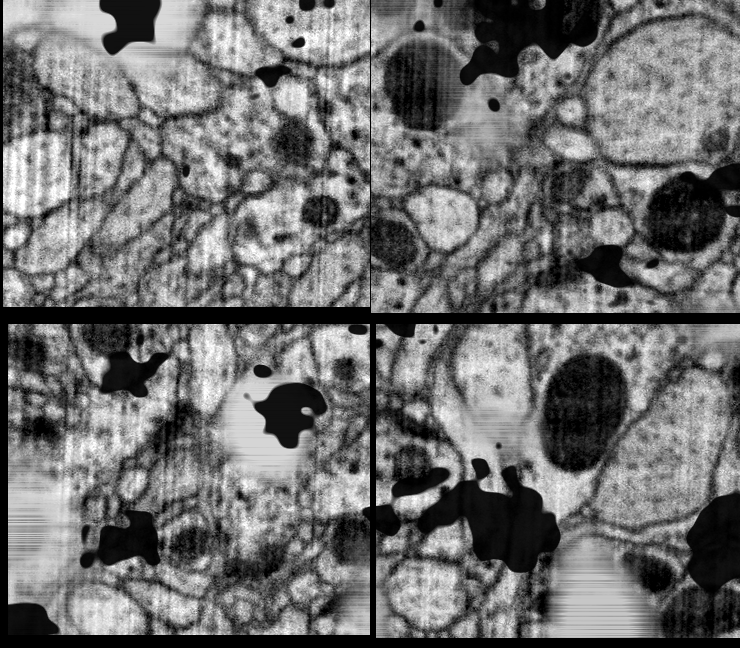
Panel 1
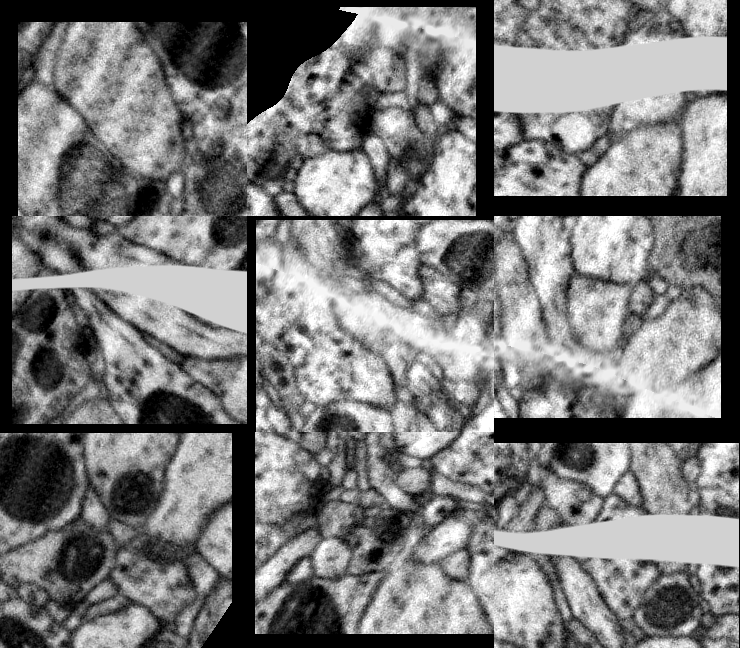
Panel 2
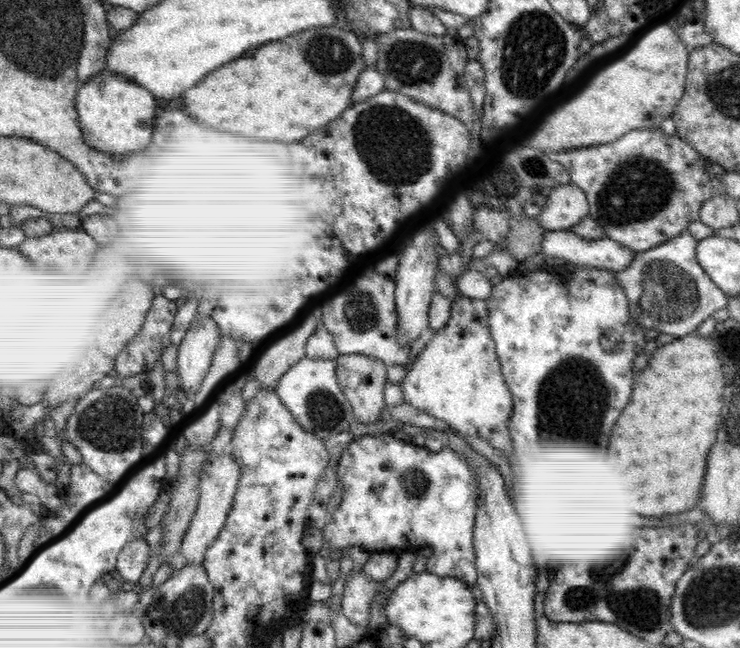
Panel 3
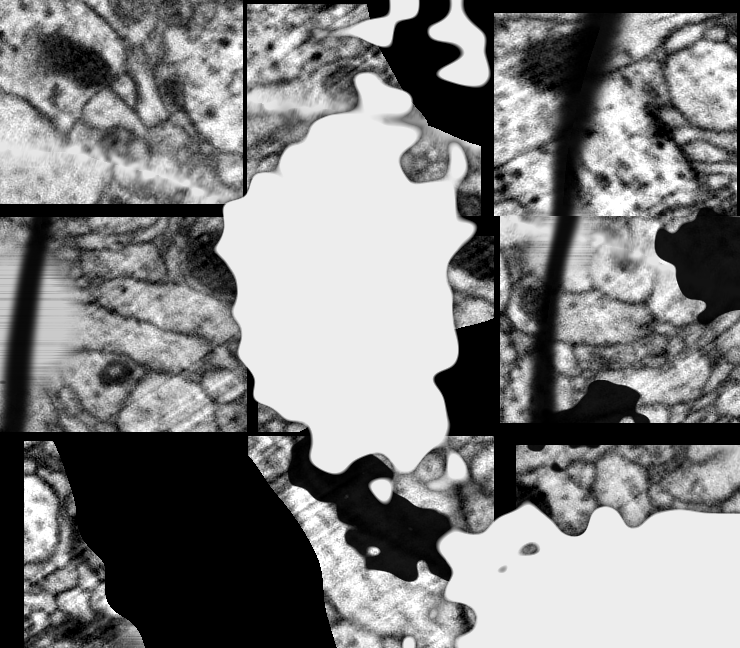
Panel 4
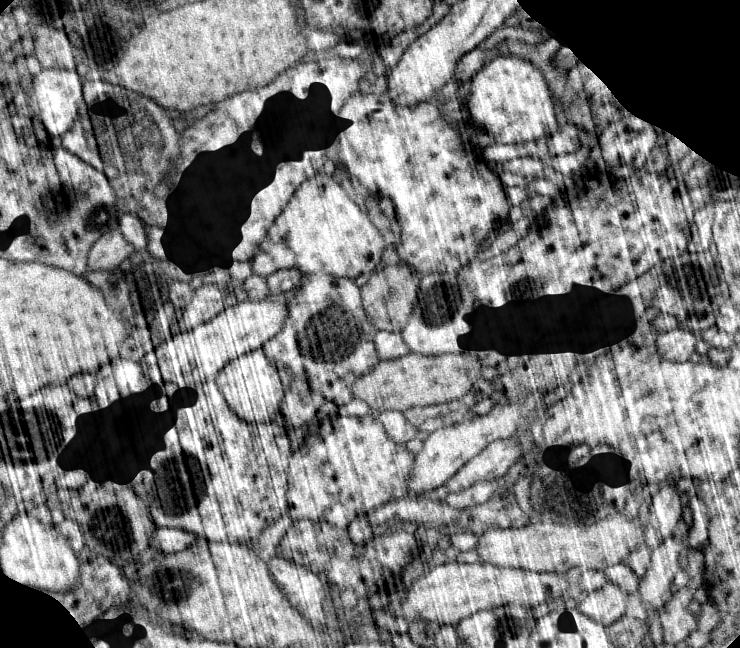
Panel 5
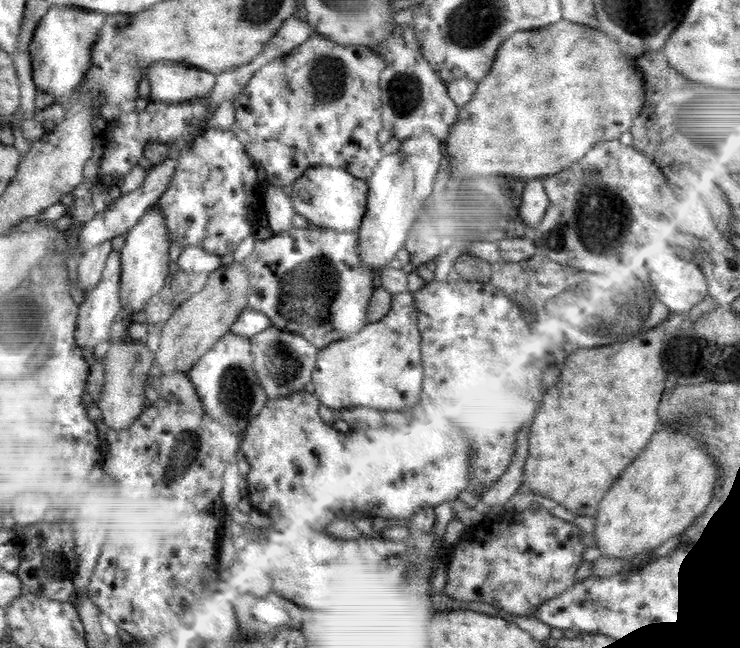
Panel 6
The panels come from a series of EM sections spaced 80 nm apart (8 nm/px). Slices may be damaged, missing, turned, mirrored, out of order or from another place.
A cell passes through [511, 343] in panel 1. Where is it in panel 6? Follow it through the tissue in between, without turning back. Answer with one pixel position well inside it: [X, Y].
[382, 367]

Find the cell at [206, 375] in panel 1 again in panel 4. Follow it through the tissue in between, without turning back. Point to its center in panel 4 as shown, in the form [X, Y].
[680, 381]

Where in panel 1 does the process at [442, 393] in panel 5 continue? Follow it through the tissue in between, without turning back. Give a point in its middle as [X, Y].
[339, 264]

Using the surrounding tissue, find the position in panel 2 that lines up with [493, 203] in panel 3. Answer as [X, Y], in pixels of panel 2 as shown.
[376, 506]

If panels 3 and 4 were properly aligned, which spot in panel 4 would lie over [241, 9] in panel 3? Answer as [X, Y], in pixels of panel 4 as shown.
[332, 550]

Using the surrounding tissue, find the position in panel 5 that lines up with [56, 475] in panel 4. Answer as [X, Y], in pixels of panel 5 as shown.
[531, 46]

